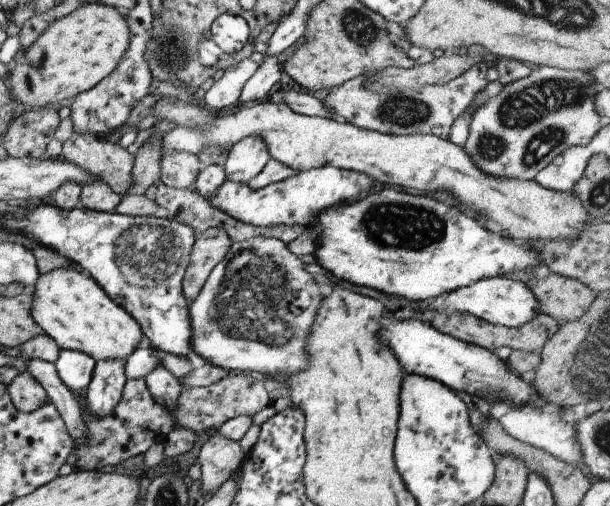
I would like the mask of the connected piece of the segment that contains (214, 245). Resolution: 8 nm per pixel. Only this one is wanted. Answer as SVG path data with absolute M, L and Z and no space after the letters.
M219 227L197 234L182 280L182 291L189 302L197 298L213 268L228 255L232 243L229 235Z

